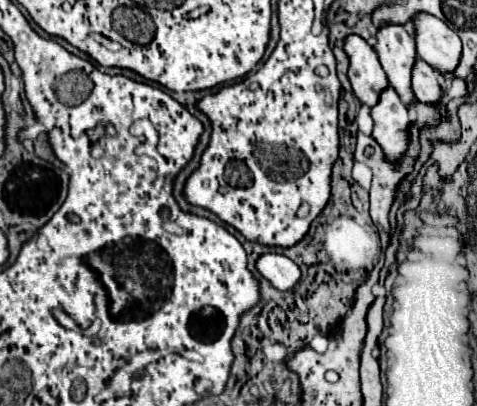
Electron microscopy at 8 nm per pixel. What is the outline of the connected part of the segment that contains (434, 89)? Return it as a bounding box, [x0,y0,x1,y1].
[412,57,442,103]

